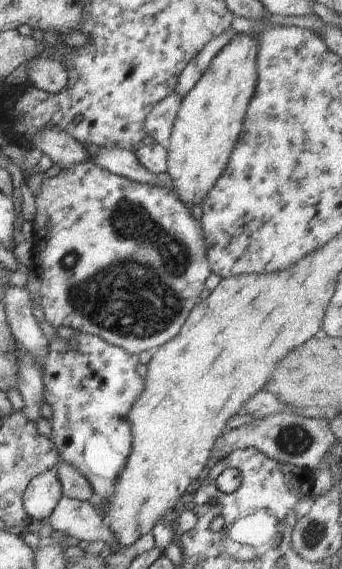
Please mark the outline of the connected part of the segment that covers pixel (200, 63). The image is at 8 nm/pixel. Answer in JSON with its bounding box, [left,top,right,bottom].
[174,33,236,99]

